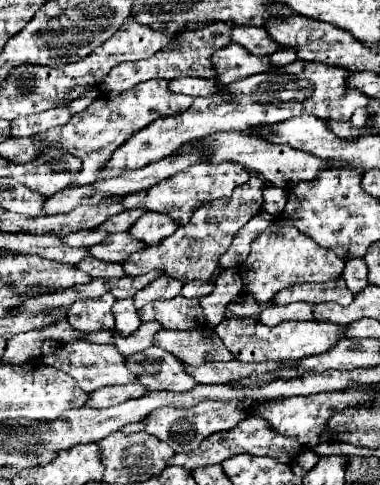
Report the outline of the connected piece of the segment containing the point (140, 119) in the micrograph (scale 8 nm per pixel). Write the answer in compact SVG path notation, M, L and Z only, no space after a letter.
M152 79L152 81L144 81L136 87L132 87L128 91L122 91L118 95L110 93L108 97L98 97L88 109L84 109L82 113L76 113L68 125L60 127L56 131L58 135L48 131L48 133L40 135L40 141L42 143L64 143L66 149L68 149L68 145L84 147L86 149L84 161L104 165L112 157L112 151L116 151L120 145L124 145L136 131L144 129L158 117L178 115L192 105L194 99L190 95L180 95L180 93L168 91L168 83L170 81L166 81L166 79Z

